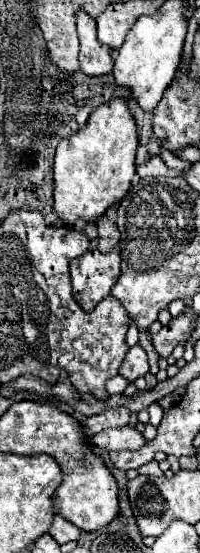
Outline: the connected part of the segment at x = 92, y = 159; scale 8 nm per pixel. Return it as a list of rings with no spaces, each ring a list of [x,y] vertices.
[[[116,98],[100,104],[88,118],[86,126],[70,138],[62,140],[54,158],[54,212],[66,226],[76,220],[96,222],[110,206],[130,190],[132,176],[136,174],[138,134],[136,122],[130,114],[128,100]]]

